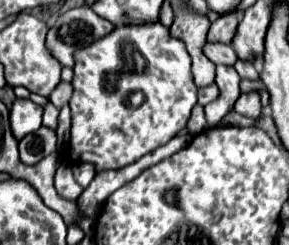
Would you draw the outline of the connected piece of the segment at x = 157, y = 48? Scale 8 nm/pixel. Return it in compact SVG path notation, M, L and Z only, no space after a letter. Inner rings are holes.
M160 22L146 28L116 28L110 36L104 36L90 48L78 50L72 84L74 94L70 98L72 128L68 142L68 164L88 162L94 164L96 172L120 170L172 140L186 128L198 92L196 84L192 82L190 56L186 56L186 48L182 48L182 42L174 40L168 34L168 28L164 28ZM136 90L144 94L144 102L140 106L132 106L130 102L130 94Z

